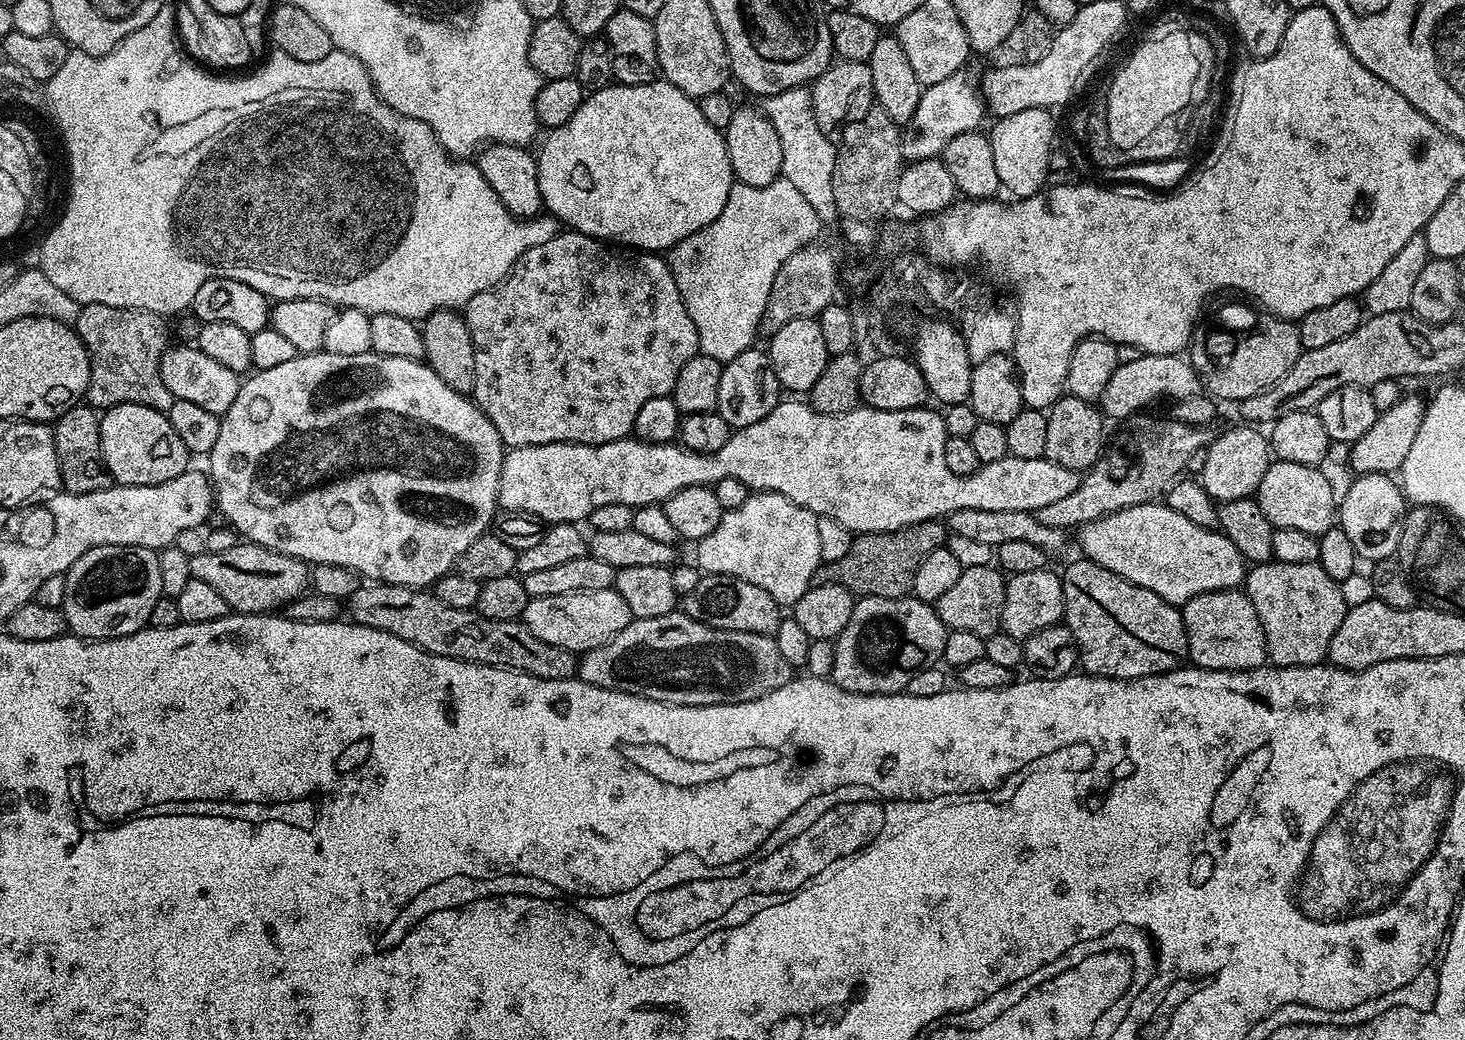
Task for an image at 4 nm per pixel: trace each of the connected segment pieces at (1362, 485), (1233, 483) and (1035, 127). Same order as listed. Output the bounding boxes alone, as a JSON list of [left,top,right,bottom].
[[1338,475,1406,561],[1198,426,1270,502],[990,108,1056,198]]

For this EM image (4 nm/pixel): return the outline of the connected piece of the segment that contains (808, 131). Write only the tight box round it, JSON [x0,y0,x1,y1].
[762,87,838,225]

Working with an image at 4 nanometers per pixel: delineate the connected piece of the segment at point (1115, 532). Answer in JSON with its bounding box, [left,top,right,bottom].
[1078,502,1246,606]

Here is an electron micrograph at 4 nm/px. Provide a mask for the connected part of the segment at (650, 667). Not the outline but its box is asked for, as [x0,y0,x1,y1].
[578,610,794,706]

